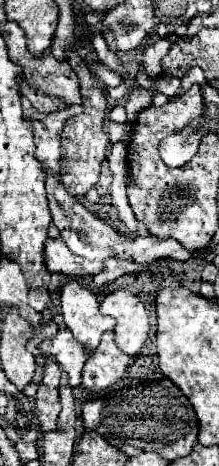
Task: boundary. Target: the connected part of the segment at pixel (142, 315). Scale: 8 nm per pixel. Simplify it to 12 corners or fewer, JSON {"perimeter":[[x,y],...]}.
{"perimeter":[[118,288],[100,312],[116,318],[116,344],[136,356],[150,332],[148,312]]}

